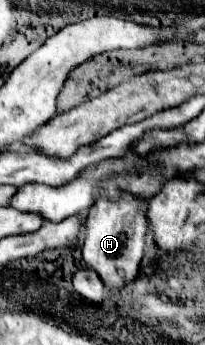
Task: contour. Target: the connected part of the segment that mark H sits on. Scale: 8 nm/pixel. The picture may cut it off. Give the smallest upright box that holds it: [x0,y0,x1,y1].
[83,197,147,291]

